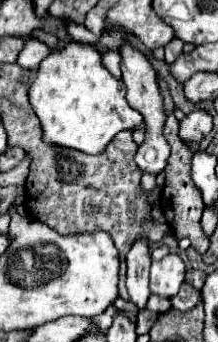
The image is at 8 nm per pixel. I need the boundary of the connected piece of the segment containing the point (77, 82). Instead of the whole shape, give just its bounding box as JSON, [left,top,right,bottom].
[29,42,143,154]

